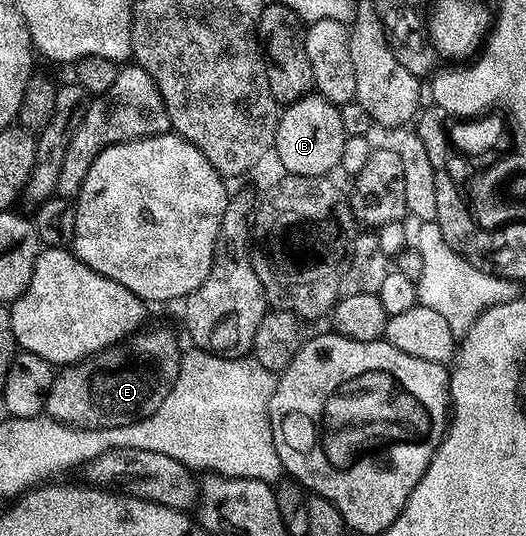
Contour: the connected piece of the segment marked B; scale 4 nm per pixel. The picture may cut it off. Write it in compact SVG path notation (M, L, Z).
M312 92L282 107L273 154L274 157L279 157L279 162L287 174L322 178L330 175L330 170L339 170L341 151L345 149L347 138L340 107L335 106L327 98L322 98L317 92Z

